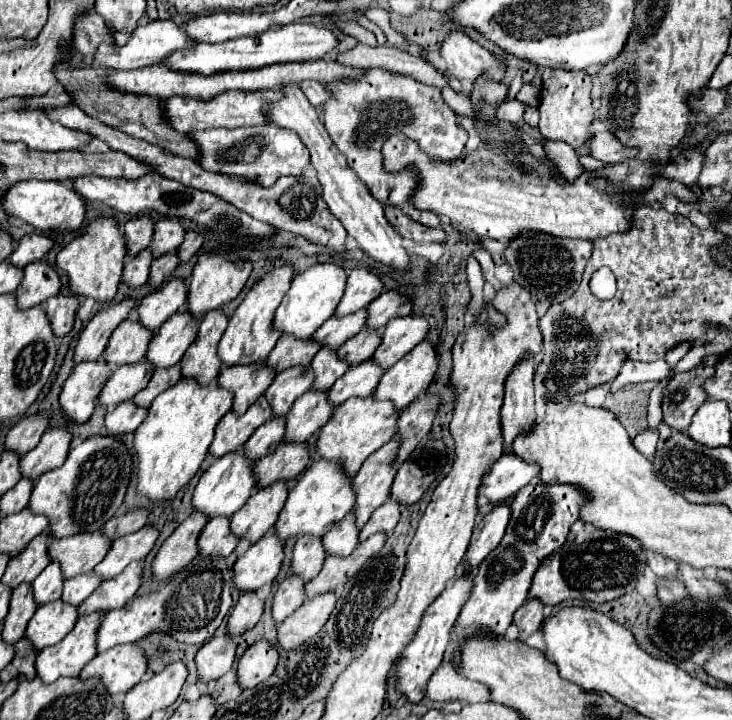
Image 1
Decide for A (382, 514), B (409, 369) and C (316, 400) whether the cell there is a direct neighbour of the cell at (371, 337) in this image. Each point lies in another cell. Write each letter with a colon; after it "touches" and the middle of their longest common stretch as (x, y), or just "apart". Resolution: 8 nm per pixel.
A: apart
B: apart
C: apart

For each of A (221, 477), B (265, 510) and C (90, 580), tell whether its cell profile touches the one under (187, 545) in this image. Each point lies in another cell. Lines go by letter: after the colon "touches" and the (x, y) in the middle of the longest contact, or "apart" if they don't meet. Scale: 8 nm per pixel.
A: touches (201, 514)
B: apart
C: apart

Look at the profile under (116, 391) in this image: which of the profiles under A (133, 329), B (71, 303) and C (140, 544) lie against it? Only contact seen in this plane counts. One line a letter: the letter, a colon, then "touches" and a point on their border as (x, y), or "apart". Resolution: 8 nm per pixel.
A: touches (128, 364)
B: apart
C: apart

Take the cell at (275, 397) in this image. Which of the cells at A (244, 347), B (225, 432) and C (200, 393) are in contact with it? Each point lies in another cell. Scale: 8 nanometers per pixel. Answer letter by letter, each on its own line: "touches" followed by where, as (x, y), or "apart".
A: apart
B: touches (268, 404)
C: apart

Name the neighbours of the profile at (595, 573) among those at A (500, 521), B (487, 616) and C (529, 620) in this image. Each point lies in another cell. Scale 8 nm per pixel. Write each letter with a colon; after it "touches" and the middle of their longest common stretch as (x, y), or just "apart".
A: apart
B: touches (550, 555)
C: touches (538, 598)

